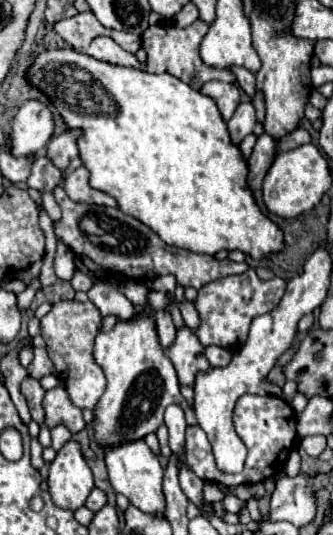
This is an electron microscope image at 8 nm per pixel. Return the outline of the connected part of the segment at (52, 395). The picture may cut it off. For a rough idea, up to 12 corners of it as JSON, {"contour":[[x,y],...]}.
{"contour":[[64,387],[46,391],[46,425],[64,423],[72,433],[86,427],[82,411]]}

